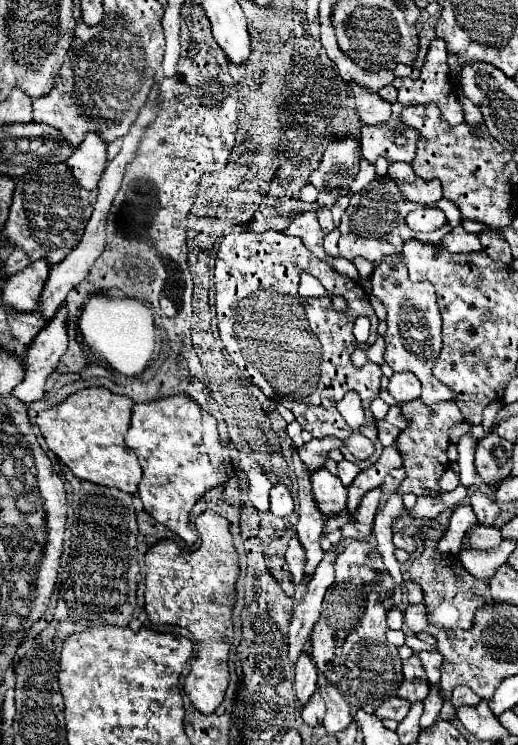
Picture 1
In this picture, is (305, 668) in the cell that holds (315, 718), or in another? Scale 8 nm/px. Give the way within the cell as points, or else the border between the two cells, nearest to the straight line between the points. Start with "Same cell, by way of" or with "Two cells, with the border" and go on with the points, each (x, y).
Two cells, with the border (300, 708), (305, 707), (307, 705), (307, 702), (310, 701), (311, 696), (315, 693), (315, 690), (318, 689)

